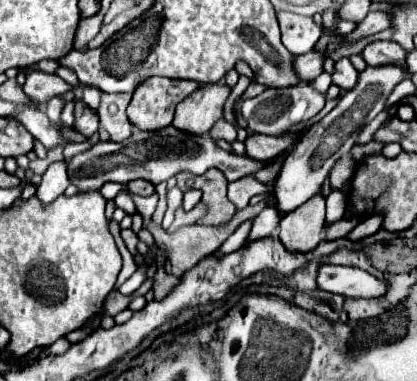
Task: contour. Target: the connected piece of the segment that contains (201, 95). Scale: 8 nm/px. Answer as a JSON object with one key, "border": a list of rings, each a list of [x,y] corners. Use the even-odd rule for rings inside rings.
{"border":[[[206,84],[176,106],[172,126],[178,130],[188,130],[188,134],[206,134],[222,118],[222,106],[228,96],[228,86]]]}

